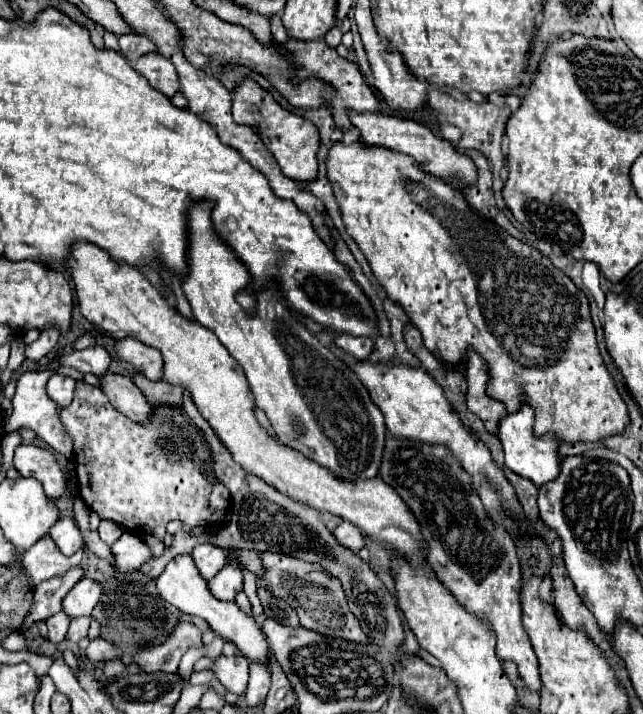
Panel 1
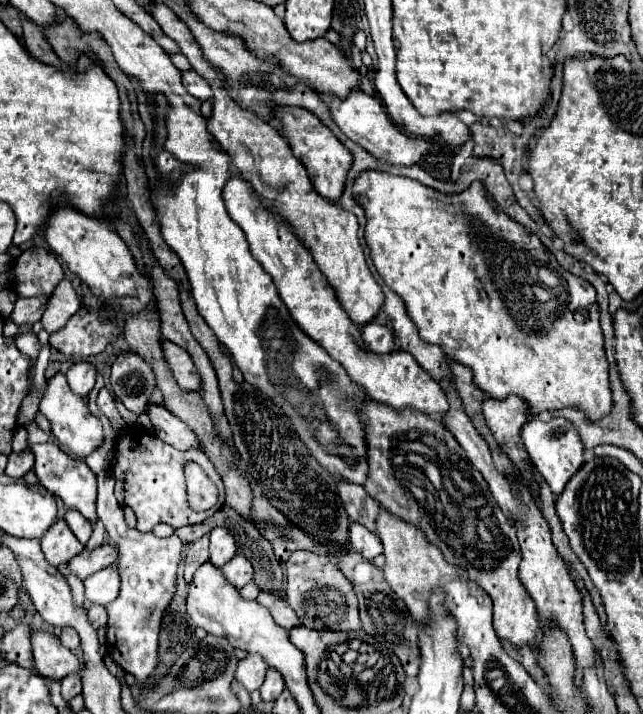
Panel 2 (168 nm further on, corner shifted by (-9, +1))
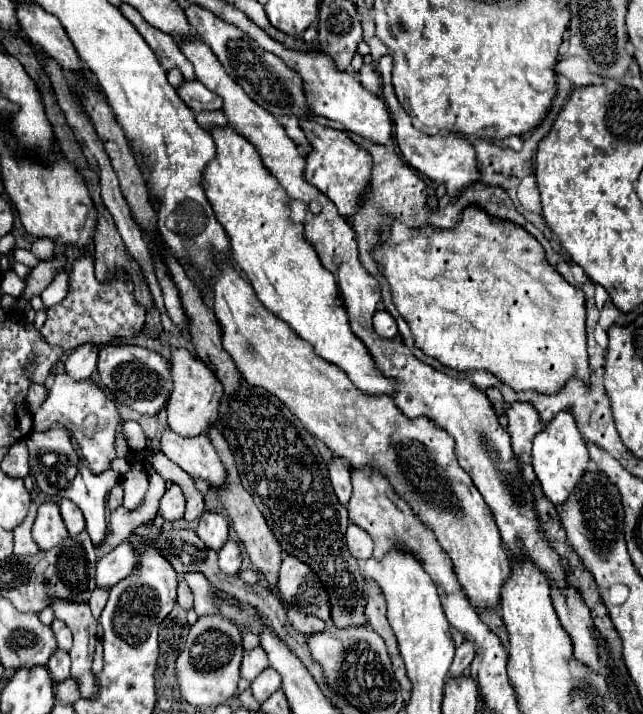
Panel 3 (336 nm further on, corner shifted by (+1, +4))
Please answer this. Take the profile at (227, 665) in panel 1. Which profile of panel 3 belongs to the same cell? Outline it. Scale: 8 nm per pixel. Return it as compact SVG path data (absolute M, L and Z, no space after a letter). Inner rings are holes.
M262 648L244 650L244 658L242 658L242 666L240 666L242 678L254 680L264 668L268 668L268 658L266 658L266 652L262 652Z

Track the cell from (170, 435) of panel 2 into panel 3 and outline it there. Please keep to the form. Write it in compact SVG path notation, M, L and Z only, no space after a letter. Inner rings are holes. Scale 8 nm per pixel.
M164 428L160 444L162 452L180 468L184 468L184 472L188 472L190 476L210 480L214 488L220 488L224 484L224 466L206 434L180 436L172 428Z

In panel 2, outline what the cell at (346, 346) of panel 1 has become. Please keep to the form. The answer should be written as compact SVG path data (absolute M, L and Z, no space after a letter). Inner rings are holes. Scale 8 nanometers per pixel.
M376 321L368 323L362 329L362 337L364 337L364 343L368 345L368 349L372 349L376 353L390 353L394 349L394 331Z

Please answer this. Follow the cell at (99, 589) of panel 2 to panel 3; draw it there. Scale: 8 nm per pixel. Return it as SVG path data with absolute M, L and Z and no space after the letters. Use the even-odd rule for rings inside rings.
M128 542L120 544L120 548L114 548L108 556L100 558L96 564L96 586L98 588L112 588L118 584L128 572L136 568L136 552L132 552L132 546Z

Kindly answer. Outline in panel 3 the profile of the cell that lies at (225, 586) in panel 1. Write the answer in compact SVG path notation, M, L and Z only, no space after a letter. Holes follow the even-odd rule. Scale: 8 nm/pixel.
M228 540L224 544L224 548L218 552L218 556L220 556L220 570L224 574L234 576L234 574L240 572L242 558L240 558L240 548L238 548L238 544L234 540Z

